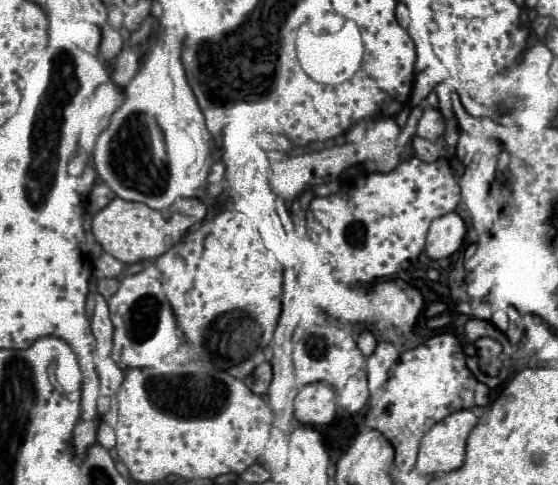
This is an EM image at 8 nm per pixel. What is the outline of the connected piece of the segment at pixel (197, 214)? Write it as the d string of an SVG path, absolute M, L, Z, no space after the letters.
M115 197L105 209L101 209L93 217L91 231L95 239L101 243L103 251L107 251L109 255L113 255L123 263L155 261L161 253L179 243L191 225L201 223L207 217L207 211L209 207L201 199L181 199L181 209L177 209L175 205L171 207L171 215L165 217L165 213L157 209L149 209L147 205L121 201L119 197Z

